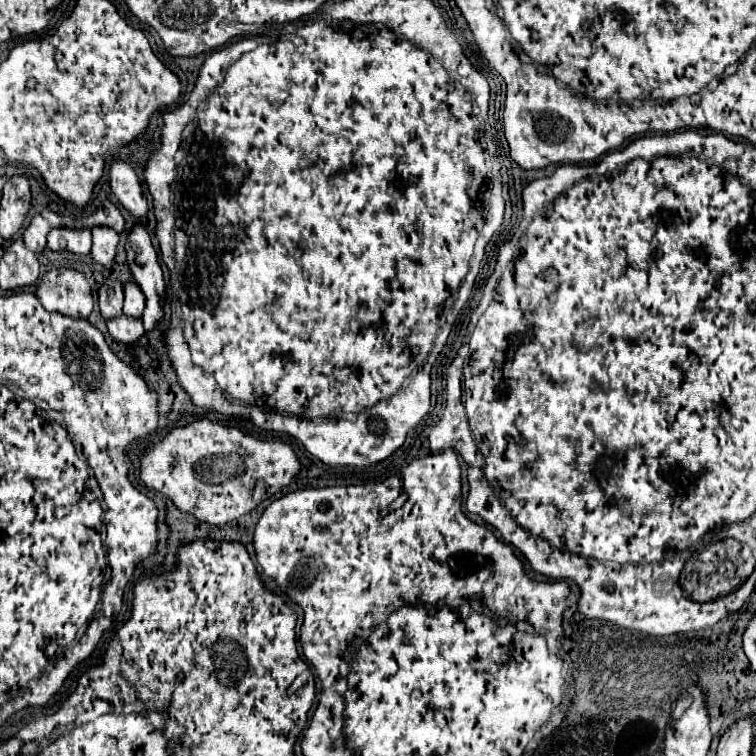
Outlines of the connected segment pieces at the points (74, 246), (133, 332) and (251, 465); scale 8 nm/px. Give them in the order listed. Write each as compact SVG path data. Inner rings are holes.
M54 228L48 234L48 248L52 252L72 252L86 256L92 248L92 236L90 230L66 230L66 228Z
M122 314L122 318L114 318L110 322L106 322L110 336L118 342L118 344L136 344L138 338L144 334L142 328L142 320L134 320L134 318L126 318Z
M202 418L184 428L174 428L162 442L148 446L148 450L142 456L140 478L148 488L164 492L182 512L190 512L198 520L208 524L226 524L248 514L262 500L268 500L270 496L280 492L296 478L298 472L300 472L300 458L288 444L264 442L242 432L240 428L220 426L208 418ZM160 460L164 460L164 466L156 464Z

